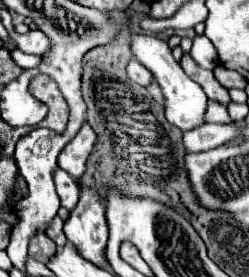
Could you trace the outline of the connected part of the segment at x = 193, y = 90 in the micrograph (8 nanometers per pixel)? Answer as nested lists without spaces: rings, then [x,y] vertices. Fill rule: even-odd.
[[[132,31],[130,33],[130,51],[132,51],[134,59],[138,59],[146,69],[150,69],[154,79],[160,83],[160,87],[164,91],[164,97],[166,97],[166,107],[164,107],[166,109],[166,119],[182,131],[188,131],[188,129],[194,129],[194,127],[202,125],[204,123],[204,111],[206,111],[206,93],[204,93],[204,89],[198,87],[198,83],[194,83],[184,73],[180,63],[172,57],[172,51],[170,51],[168,43],[154,37],[154,35],[148,35],[144,31],[142,33]]]

